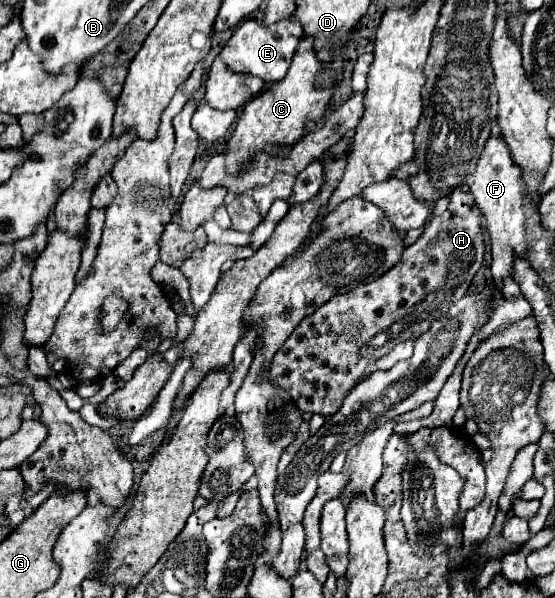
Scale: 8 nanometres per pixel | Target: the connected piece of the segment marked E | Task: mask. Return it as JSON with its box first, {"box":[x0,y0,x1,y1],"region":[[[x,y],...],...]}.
{"box":[219,16,303,82],"region":[[[293,16],[285,18],[281,22],[275,22],[271,26],[265,26],[257,20],[247,20],[229,38],[229,42],[221,50],[219,58],[223,60],[223,64],[227,64],[227,68],[231,68],[237,74],[253,74],[253,76],[261,78],[263,82],[279,82],[285,78],[285,74],[289,70],[293,52],[301,38],[301,30],[303,30],[301,24]]]}

